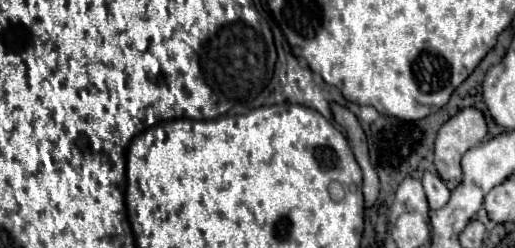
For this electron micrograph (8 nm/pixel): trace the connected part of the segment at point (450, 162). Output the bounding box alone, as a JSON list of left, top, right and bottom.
[435,109,487,181]

